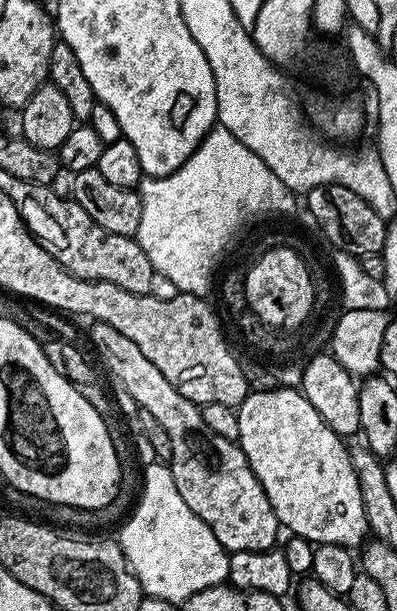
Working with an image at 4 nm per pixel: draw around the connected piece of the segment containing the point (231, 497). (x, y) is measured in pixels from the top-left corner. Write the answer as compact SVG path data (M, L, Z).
M93 321L91 325L92 342L96 345L101 360L108 365L109 372L120 381L119 385L123 390L134 396L140 409L149 411L170 436L173 449L170 469L174 476L174 484L178 488L178 496L186 500L190 512L194 512L208 525L210 532L218 536L218 544L222 544L222 548L226 551L262 552L273 549L277 545L276 537L282 534L282 527L276 518L274 508L270 508L270 500L266 500L266 492L258 476L254 476L250 460L246 460L239 441L231 442L226 440L226 436L218 436L218 432L214 432L214 428L210 428L210 424L202 420L201 407L195 402L186 400L186 396L182 396L182 392L178 392L178 388L174 388L174 384L170 384L170 380L166 380L166 376L162 376L162 372L158 372L158 368L154 368L150 360L146 360L146 356L142 356L138 344L134 344L130 336L118 332L118 328L112 328L105 322Z

